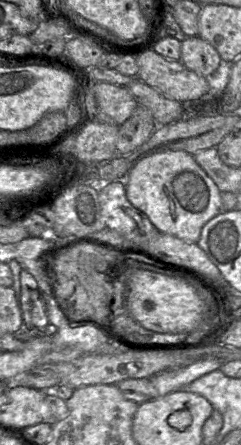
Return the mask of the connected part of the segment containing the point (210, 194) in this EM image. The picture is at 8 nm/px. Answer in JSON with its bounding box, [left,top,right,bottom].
[126,150,225,243]

